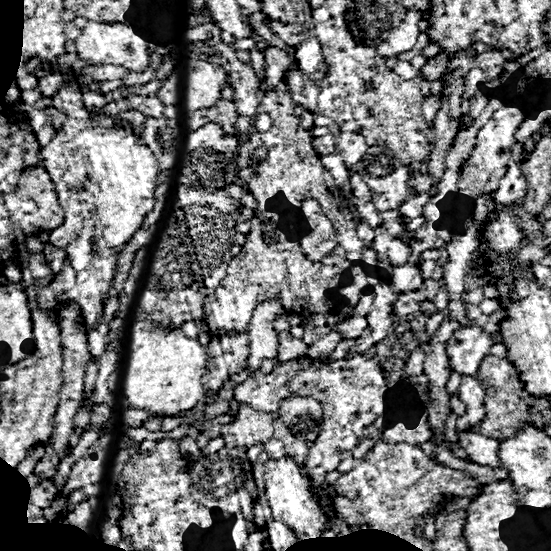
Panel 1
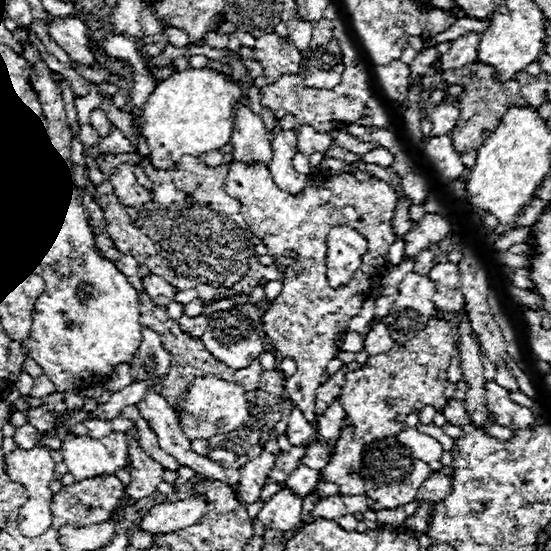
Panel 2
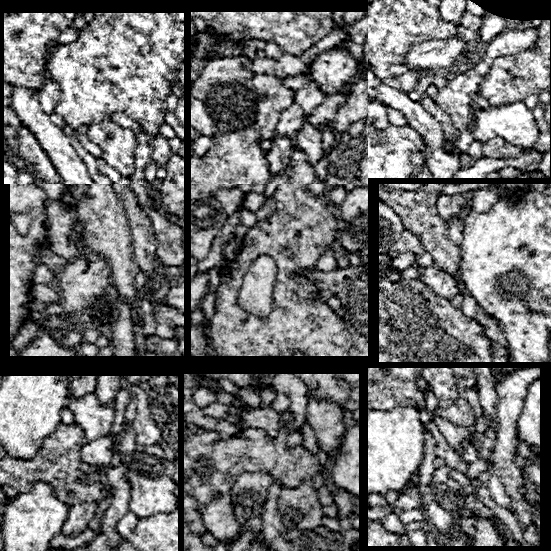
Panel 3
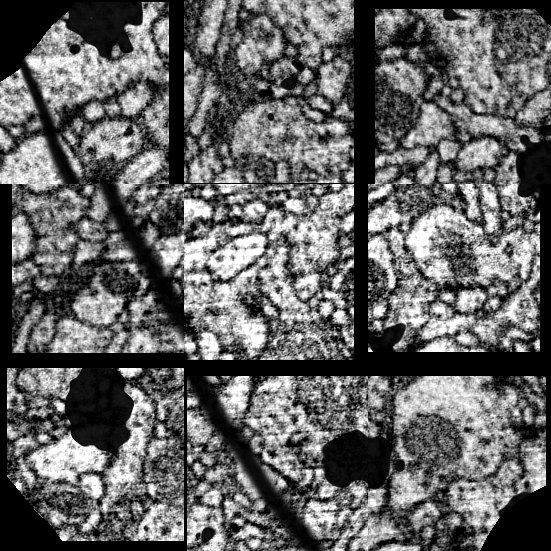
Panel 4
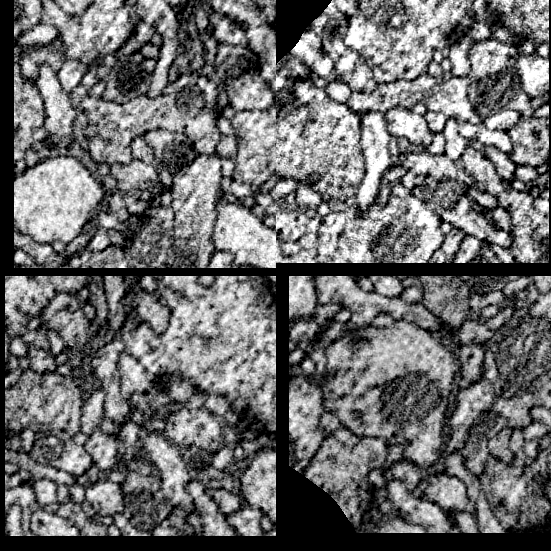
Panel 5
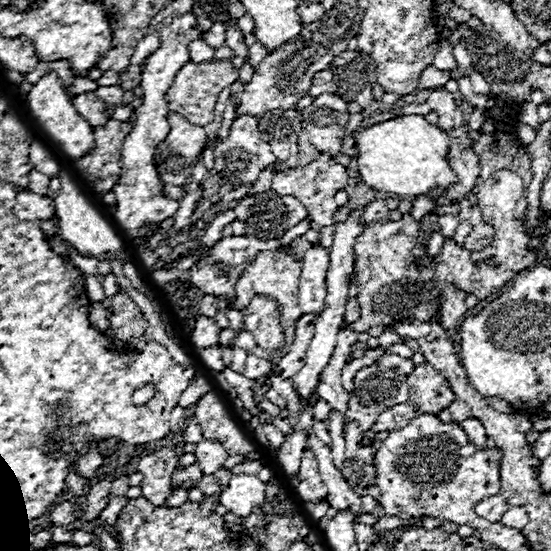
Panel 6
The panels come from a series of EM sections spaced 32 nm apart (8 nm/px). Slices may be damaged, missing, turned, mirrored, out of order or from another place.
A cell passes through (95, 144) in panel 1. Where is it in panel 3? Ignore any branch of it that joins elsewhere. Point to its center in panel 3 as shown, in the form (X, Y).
(513, 256)

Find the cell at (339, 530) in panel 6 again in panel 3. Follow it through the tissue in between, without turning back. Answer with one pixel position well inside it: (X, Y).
(331, 69)

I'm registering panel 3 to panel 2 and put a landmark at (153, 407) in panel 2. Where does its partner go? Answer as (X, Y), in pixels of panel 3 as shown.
(443, 163)

